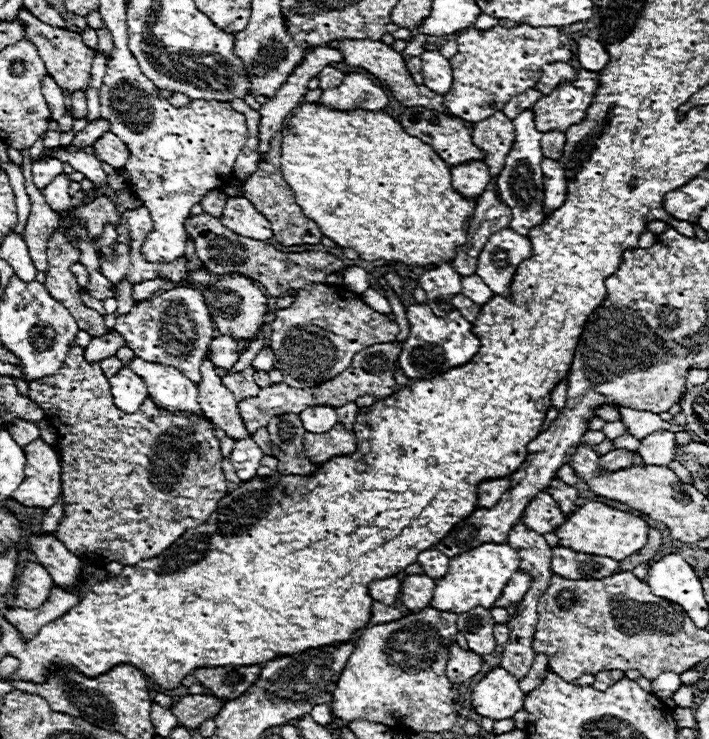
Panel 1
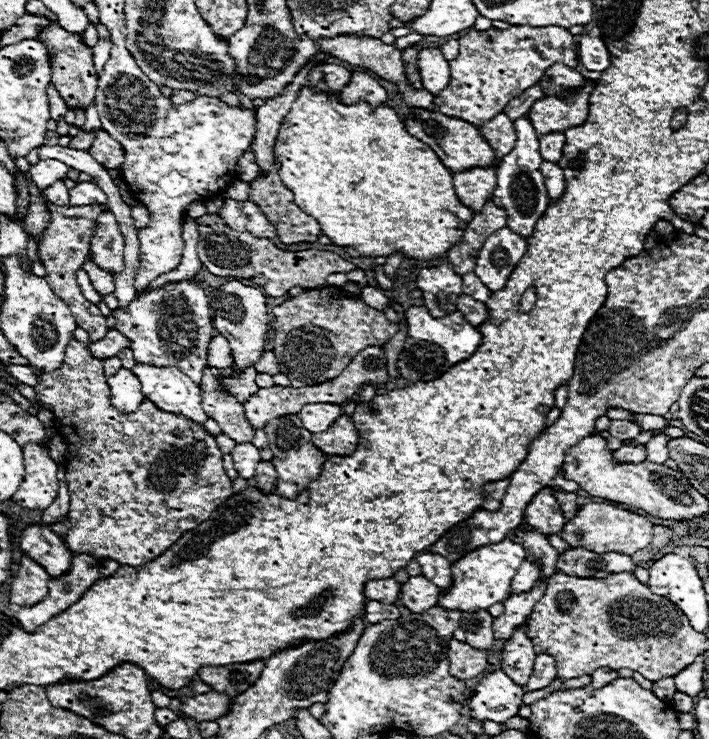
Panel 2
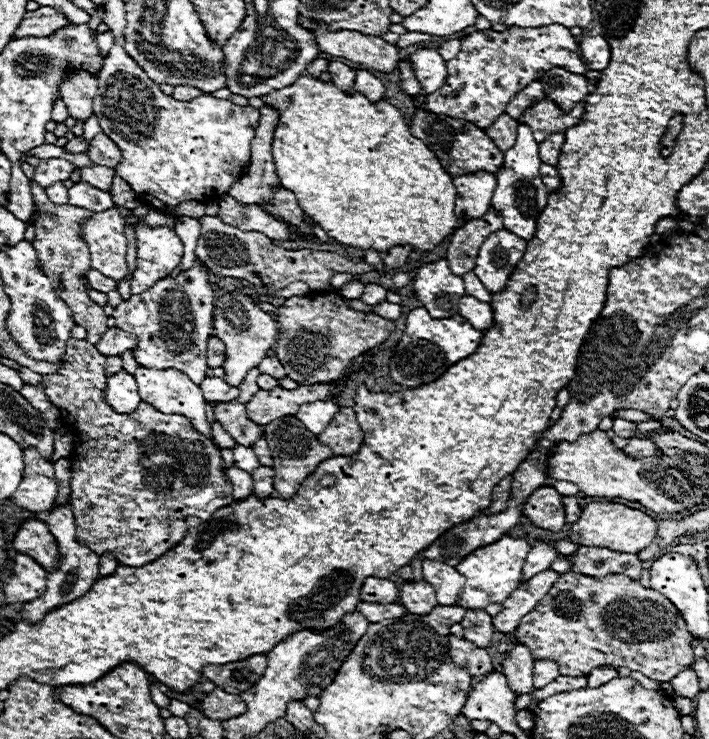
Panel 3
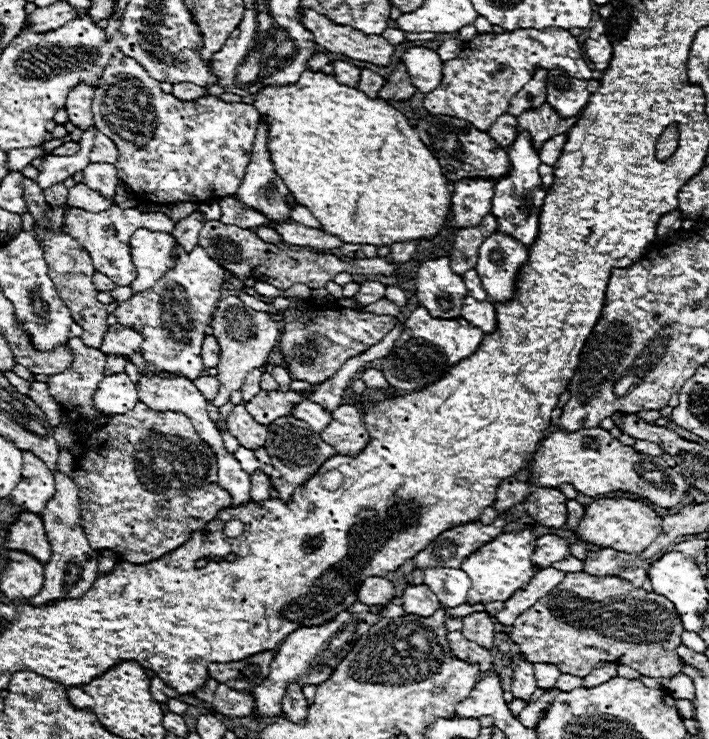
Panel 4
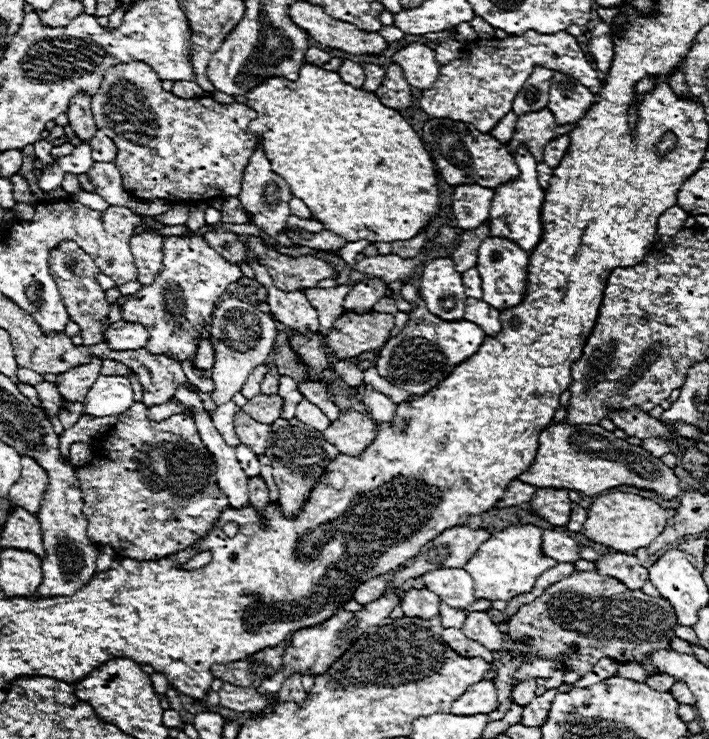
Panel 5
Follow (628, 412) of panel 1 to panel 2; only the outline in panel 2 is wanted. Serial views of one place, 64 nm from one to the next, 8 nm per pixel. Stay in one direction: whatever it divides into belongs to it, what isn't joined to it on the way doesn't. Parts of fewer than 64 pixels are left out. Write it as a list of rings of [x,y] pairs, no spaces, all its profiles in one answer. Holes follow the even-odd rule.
[[[636,414],[636,420],[644,430],[654,430],[654,428],[664,428],[666,420],[662,416],[654,416],[654,414]]]

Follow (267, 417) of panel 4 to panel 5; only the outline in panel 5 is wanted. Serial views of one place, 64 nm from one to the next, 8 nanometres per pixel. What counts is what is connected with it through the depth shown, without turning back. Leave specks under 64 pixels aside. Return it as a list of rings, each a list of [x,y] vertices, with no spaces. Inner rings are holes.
[[[278,394],[274,396],[256,396],[252,400],[248,400],[246,406],[242,406],[242,410],[256,422],[262,422],[262,424],[272,424],[274,420],[280,418],[280,412],[282,412],[282,398]]]

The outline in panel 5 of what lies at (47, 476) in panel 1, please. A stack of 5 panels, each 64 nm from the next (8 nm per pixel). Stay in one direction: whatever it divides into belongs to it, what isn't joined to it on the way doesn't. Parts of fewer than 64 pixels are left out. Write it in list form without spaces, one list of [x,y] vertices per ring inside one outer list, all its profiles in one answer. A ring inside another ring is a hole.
[[[22,456],[22,474],[18,478],[18,484],[14,484],[8,492],[8,500],[12,506],[20,506],[28,510],[30,514],[36,514],[40,510],[40,500],[46,490],[48,476],[42,466],[38,466],[28,456]]]

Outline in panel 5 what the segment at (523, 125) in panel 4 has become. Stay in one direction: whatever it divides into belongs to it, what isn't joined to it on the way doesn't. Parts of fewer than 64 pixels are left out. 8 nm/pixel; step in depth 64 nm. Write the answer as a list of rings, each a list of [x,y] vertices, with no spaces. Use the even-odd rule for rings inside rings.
[[[542,108],[542,112],[526,112],[526,116],[518,116],[514,136],[506,144],[506,148],[510,154],[514,154],[518,146],[524,146],[528,152],[534,154],[534,160],[540,164],[544,160],[542,152],[546,144],[568,132],[570,128],[558,128],[554,124],[554,116],[548,108]]]

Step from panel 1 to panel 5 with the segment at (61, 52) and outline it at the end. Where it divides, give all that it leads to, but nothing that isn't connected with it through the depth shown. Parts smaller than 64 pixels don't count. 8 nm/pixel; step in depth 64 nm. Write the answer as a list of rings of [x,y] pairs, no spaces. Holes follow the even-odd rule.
[[[78,92],[78,96],[74,96],[74,100],[70,100],[70,112],[66,112],[68,120],[70,120],[70,128],[82,142],[90,142],[94,138],[94,132],[98,130],[94,124],[94,118],[92,118],[90,100],[92,100],[90,96]]]

